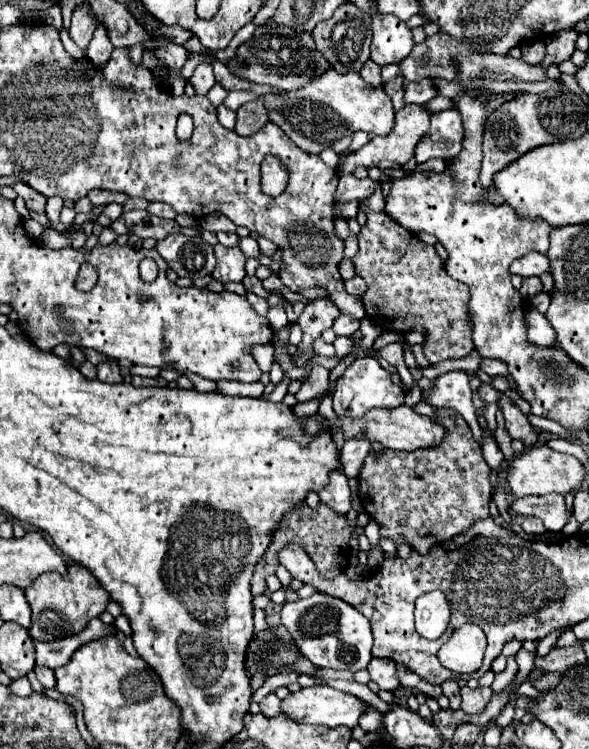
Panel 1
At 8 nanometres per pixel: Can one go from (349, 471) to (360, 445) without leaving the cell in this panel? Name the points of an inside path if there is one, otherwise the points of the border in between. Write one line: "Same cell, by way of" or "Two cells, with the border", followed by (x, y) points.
Same cell, by way of (357, 458)

